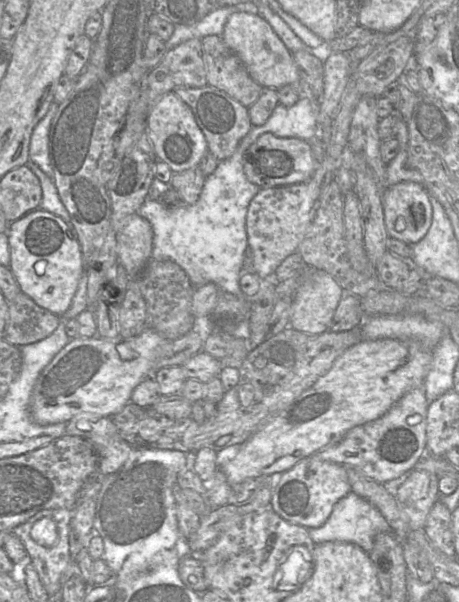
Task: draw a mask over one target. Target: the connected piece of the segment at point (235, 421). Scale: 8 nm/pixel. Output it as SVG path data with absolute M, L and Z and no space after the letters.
M288 326L248 353L239 368L238 384L225 392L224 397L219 402L218 414L213 418L208 418L203 424L196 423L192 417L170 419L157 412L152 406L139 406L131 401L120 412L111 416L111 419L121 437L132 447L178 450L186 454L194 454L202 448L211 448L219 452L227 447L245 443L266 421L283 410L305 390L312 387L321 376L330 370L335 360L346 349L360 340L360 327L342 332L328 330L319 334L306 334Z

